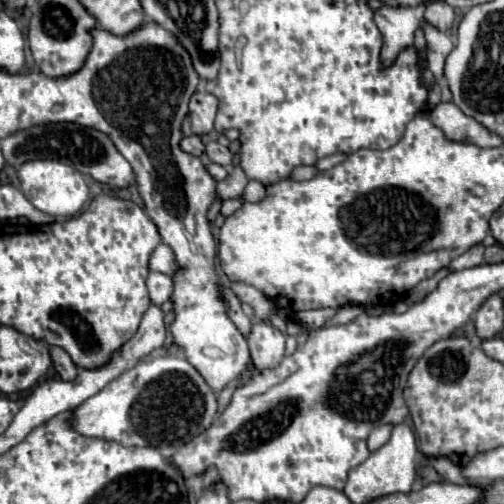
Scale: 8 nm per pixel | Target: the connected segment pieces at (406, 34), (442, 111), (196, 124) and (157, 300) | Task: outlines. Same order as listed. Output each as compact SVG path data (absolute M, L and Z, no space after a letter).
M424 5L418 7L382 7L374 11L374 21L384 37L380 67L386 69L396 57L414 45L414 33L424 17Z
M438 103L430 111L430 121L444 129L450 141L468 141L476 147L500 147L502 139L484 129L478 121L464 115L454 103Z
M196 91L190 99L190 111L182 123L184 135L206 135L214 129L218 99L206 91Z
M152 271L152 273L148 275L146 285L148 285L150 299L152 299L154 305L166 303L166 301L170 299L172 291L174 291L174 281L172 281L172 277L168 277L168 275L164 275L164 273L154 273L154 271Z

